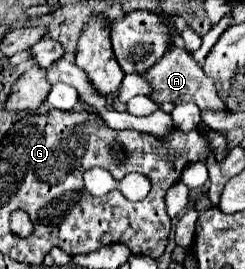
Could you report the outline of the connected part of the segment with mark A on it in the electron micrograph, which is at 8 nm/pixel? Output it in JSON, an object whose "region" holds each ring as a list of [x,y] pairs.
{"region":[[[170,46],[170,50],[164,54],[164,58],[160,62],[156,62],[146,72],[146,78],[154,88],[152,98],[158,104],[164,104],[164,102],[172,102],[172,104],[194,102],[200,110],[226,110],[226,104],[222,102],[222,98],[216,92],[214,80],[204,74],[204,70],[192,60],[192,56],[182,46]]]}

